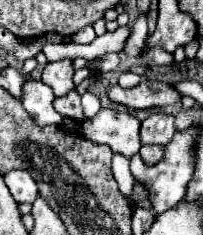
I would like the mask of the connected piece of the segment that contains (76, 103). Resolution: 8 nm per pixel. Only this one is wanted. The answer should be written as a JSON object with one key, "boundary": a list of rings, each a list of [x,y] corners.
{"boundary":[[[72,89],[72,93],[66,93],[64,97],[56,97],[54,99],[54,107],[60,115],[74,119],[74,121],[86,121],[84,113],[82,113],[82,105],[80,105],[80,95],[76,89]]]}

